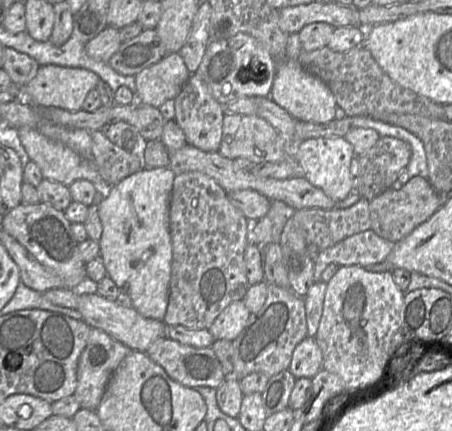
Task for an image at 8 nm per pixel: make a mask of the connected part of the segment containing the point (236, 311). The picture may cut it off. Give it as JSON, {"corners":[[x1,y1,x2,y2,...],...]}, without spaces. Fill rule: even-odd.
{"corners":[[243,300,232,302,217,316,209,331,215,340,233,341,246,326,250,314]]}

